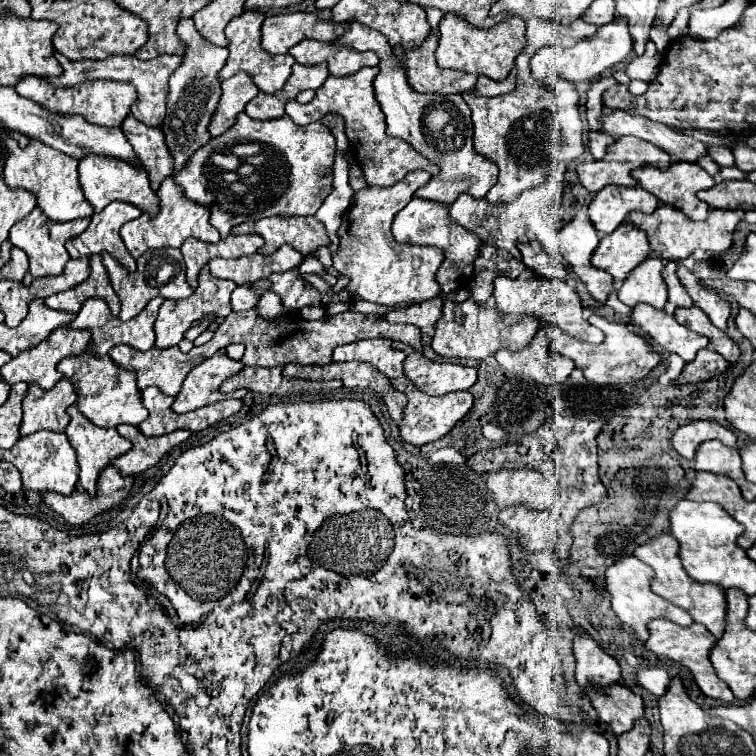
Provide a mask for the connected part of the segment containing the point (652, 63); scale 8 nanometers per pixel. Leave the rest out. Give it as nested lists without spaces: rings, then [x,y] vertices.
[[[642,54],[642,56],[636,56],[628,62],[626,66],[626,74],[634,80],[644,80],[644,82],[652,82],[656,78],[656,72],[658,72],[658,58],[656,56],[650,56],[650,54]]]

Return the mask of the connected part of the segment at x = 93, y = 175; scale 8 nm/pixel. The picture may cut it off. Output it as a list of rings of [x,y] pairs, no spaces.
[[[88,154],[88,158],[80,158],[78,174],[80,174],[80,186],[84,190],[84,196],[92,204],[94,212],[102,212],[114,200],[134,204],[152,216],[158,210],[158,196],[150,188],[148,176],[140,174],[136,166],[126,166],[126,162],[116,162],[116,158],[100,158],[96,154]]]

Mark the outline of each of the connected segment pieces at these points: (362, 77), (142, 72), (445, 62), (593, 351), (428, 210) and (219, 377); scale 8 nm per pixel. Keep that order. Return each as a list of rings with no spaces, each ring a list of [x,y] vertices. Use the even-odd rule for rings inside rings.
[[[364,66],[358,72],[338,78],[338,76],[328,76],[326,82],[316,90],[316,98],[308,104],[300,104],[296,100],[290,100],[286,104],[286,114],[296,122],[296,124],[310,124],[310,122],[318,122],[324,114],[328,112],[338,112],[340,116],[344,116],[346,120],[346,134],[348,140],[352,142],[352,148],[362,154],[356,156],[368,186],[392,186],[398,180],[402,180],[410,170],[426,170],[432,176],[438,174],[438,166],[424,158],[422,154],[418,154],[412,146],[408,146],[408,142],[400,140],[400,138],[390,138],[386,134],[386,118],[384,112],[380,108],[380,104],[376,102],[376,94],[374,94],[374,78],[378,74],[378,66],[370,68]]]
[[[56,52],[58,62],[62,64],[64,72],[58,76],[58,86],[76,86],[86,80],[120,80],[120,82],[130,82],[134,84],[137,93],[137,101],[132,105],[132,114],[148,126],[160,126],[164,116],[166,116],[166,96],[168,96],[168,78],[170,74],[180,66],[182,56],[176,54],[162,54],[152,60],[138,60],[136,56],[112,56],[104,60],[68,60],[62,54]]]
[[[444,14],[440,24],[440,44],[436,50],[436,62],[442,68],[456,68],[476,76],[488,76],[492,80],[504,80],[514,66],[516,56],[524,50],[526,24],[522,18],[508,18],[498,22],[492,28],[476,30],[476,26],[468,26],[464,18],[458,14]]]
[[[596,314],[590,316],[590,324],[598,326],[606,334],[606,340],[602,344],[580,342],[576,338],[568,336],[568,334],[560,334],[556,340],[550,342],[552,350],[556,350],[556,352],[574,360],[576,368],[582,370],[584,378],[590,384],[630,384],[630,382],[638,382],[638,380],[646,378],[648,372],[654,366],[658,366],[658,362],[660,362],[658,352],[642,336],[628,330],[628,326],[608,322],[606,318],[596,316]]]
[[[414,198],[404,210],[400,210],[396,214],[392,232],[398,242],[420,244],[420,246],[432,244],[446,252],[446,260],[438,268],[438,276],[436,276],[444,294],[450,294],[454,290],[468,286],[472,272],[474,272],[474,260],[478,256],[478,248],[482,242],[480,242],[480,238],[476,238],[476,234],[472,234],[470,230],[464,230],[460,224],[452,222],[450,206],[444,206],[442,202],[428,202],[422,198]]]
[[[218,350],[214,356],[210,356],[208,360],[190,370],[190,374],[184,378],[180,394],[172,404],[172,410],[184,414],[226,398],[244,398],[248,392],[245,388],[230,394],[220,392],[220,384],[232,374],[238,374],[242,368],[244,368],[242,360],[236,362],[226,354],[226,350]]]

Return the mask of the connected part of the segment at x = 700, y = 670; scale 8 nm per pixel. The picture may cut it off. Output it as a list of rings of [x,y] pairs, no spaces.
[[[652,620],[648,628],[650,628],[650,638],[646,642],[646,648],[650,652],[654,652],[658,658],[670,658],[670,660],[686,666],[694,674],[696,684],[700,686],[700,690],[706,696],[710,696],[714,700],[722,700],[722,702],[732,702],[734,700],[734,694],[732,694],[730,686],[724,680],[718,678],[712,662],[708,660],[708,654],[712,652],[712,646],[716,646],[716,638],[714,638],[712,632],[708,632],[706,626],[692,624],[688,628],[682,628],[682,626],[676,626],[674,622],[668,622],[668,620]]]

